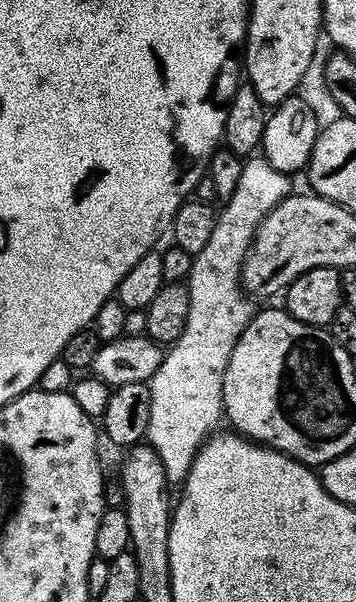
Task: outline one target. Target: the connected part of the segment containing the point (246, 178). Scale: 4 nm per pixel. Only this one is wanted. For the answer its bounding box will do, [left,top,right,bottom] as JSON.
[145,154,290,482]

